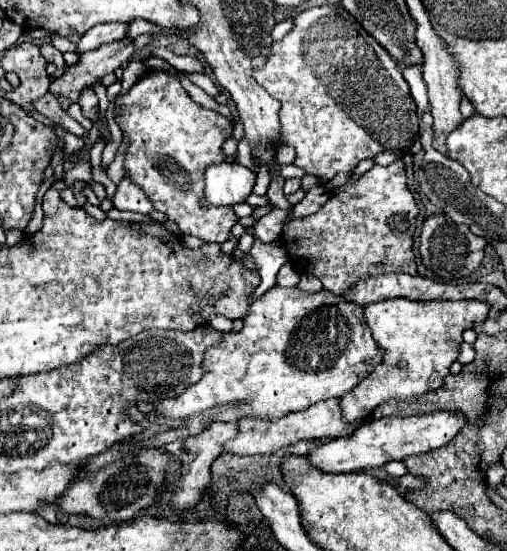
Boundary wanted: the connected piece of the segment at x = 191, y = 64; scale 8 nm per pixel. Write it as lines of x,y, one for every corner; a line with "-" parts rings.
165,47
155,48
152,55
164,59
178,71
204,73
203,64
194,57
175,55

